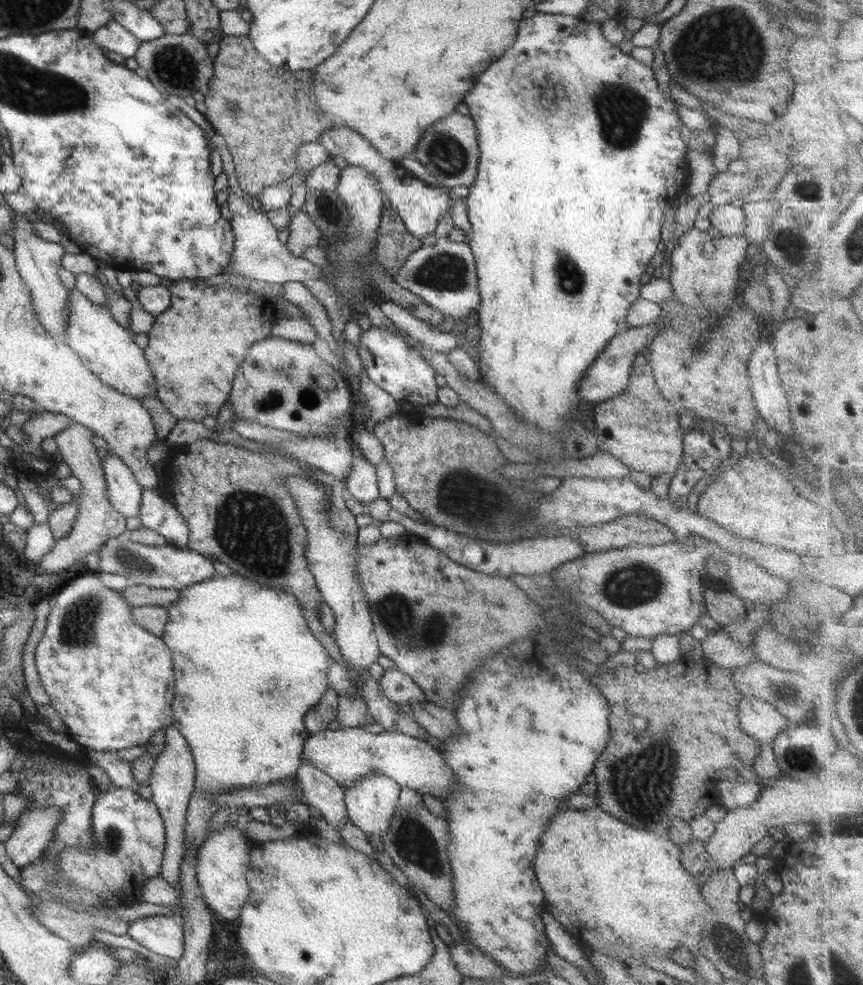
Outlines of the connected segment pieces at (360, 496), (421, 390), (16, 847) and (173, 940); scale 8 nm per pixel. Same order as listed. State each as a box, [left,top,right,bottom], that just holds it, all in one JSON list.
[[342,439,378,502],[356,327,438,407],[2,806,62,870],[126,915,184,960]]

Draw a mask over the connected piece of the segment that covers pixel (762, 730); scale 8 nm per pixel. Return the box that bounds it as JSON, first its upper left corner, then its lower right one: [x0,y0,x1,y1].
[736,696,789,744]

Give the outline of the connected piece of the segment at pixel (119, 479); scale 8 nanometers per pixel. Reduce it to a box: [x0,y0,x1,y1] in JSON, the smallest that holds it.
[100,448,142,519]

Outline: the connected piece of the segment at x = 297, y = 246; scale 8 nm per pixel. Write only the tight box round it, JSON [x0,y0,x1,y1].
[285,212,319,257]

